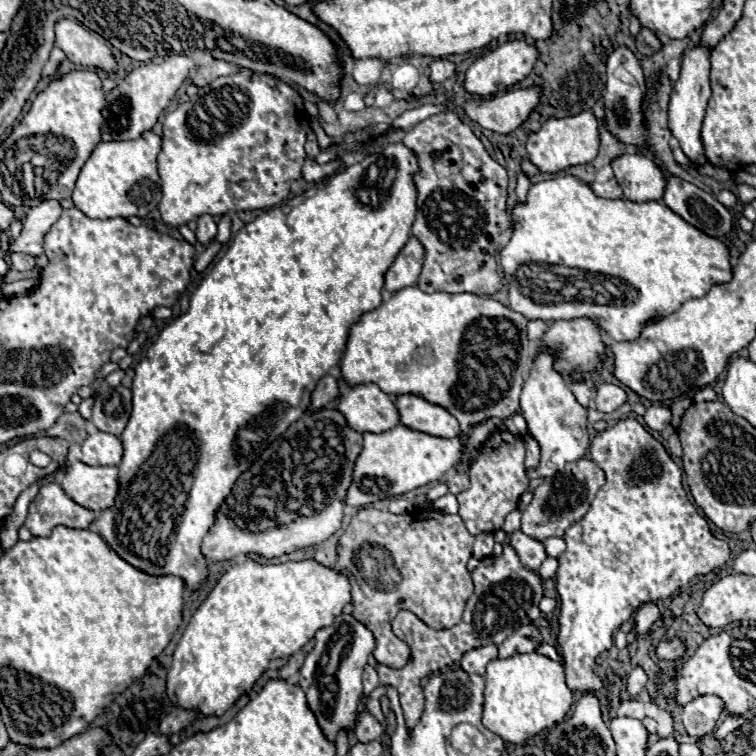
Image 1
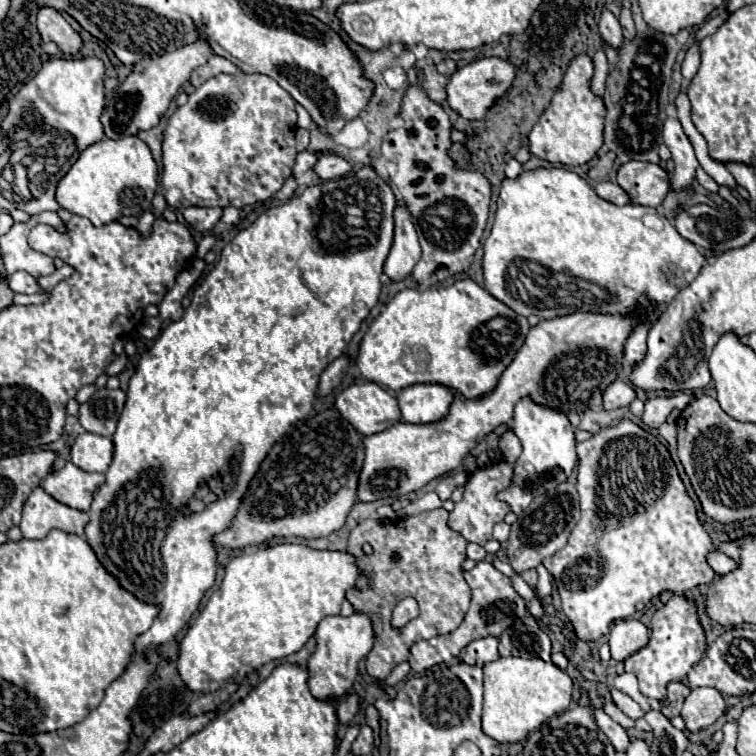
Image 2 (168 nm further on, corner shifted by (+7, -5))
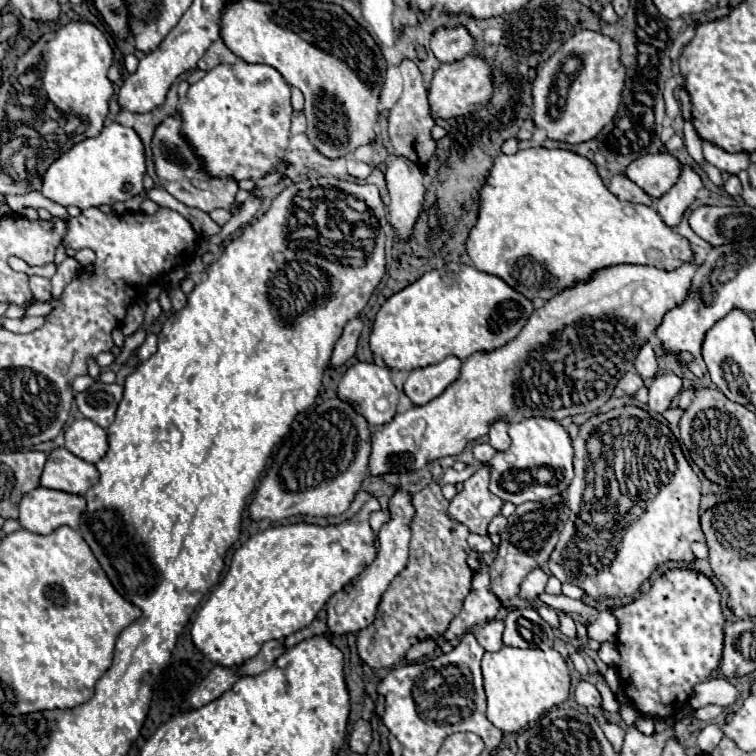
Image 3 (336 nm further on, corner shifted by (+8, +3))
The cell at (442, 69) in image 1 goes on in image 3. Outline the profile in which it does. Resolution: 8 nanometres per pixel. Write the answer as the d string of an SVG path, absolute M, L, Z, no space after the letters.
M458 27L454 31L440 31L430 41L430 47L436 59L440 59L442 63L460 61L472 51L472 45L474 45L474 39L466 33L464 27Z

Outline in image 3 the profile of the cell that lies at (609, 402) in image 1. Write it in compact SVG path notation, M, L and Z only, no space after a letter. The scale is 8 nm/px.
M626 373L626 375L618 381L618 385L616 385L616 389L614 389L614 397L634 395L642 385L644 385L644 383L642 383L642 379L640 379L638 373Z

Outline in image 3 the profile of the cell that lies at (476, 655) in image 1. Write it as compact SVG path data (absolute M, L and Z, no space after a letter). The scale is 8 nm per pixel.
M494 619L494 621L488 621L484 623L482 627L478 627L474 631L478 643L486 649L486 651L498 651L504 643L502 643L502 631L504 631L504 623Z

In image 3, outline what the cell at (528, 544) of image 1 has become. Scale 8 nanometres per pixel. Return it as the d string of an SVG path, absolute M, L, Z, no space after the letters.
M532 569L532 573L528 573L528 577L524 577L524 583L520 585L520 597L536 599L544 591L546 581L548 575L542 569Z

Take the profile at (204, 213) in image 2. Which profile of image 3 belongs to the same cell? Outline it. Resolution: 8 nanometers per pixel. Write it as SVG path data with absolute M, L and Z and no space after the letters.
M172 115L164 123L156 127L154 139L152 139L152 153L156 163L156 173L160 185L174 195L180 203L188 207L196 207L204 213L210 213L218 207L230 209L234 203L234 195L238 193L238 183L234 179L212 179L200 169L200 159L192 153L186 139L180 135L180 117Z

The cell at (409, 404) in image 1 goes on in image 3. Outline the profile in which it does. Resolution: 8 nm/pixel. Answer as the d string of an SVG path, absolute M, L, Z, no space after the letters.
M446 357L442 363L410 371L408 379L404 381L404 393L414 405L426 405L458 379L460 365L460 359Z

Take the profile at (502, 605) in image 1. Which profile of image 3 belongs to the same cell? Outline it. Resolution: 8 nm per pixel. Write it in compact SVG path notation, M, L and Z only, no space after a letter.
M478 557L478 563L480 563L480 569L474 571L472 575L472 589L464 599L464 609L454 617L454 621L444 633L430 637L430 639L436 639L440 645L448 645L460 635L472 631L476 625L484 625L486 621L492 621L502 607L500 599L490 589L488 563L482 557Z

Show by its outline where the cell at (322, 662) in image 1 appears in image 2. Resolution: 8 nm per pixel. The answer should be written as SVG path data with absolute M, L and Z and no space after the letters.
M359 611L349 617L329 615L319 623L319 627L315 631L315 639L317 639L317 649L307 663L307 669L311 673L311 677L309 677L311 693L319 699L341 697L345 691L351 689L351 685L357 677L359 659L365 657L369 653L369 649L373 647L371 615L359 613Z

